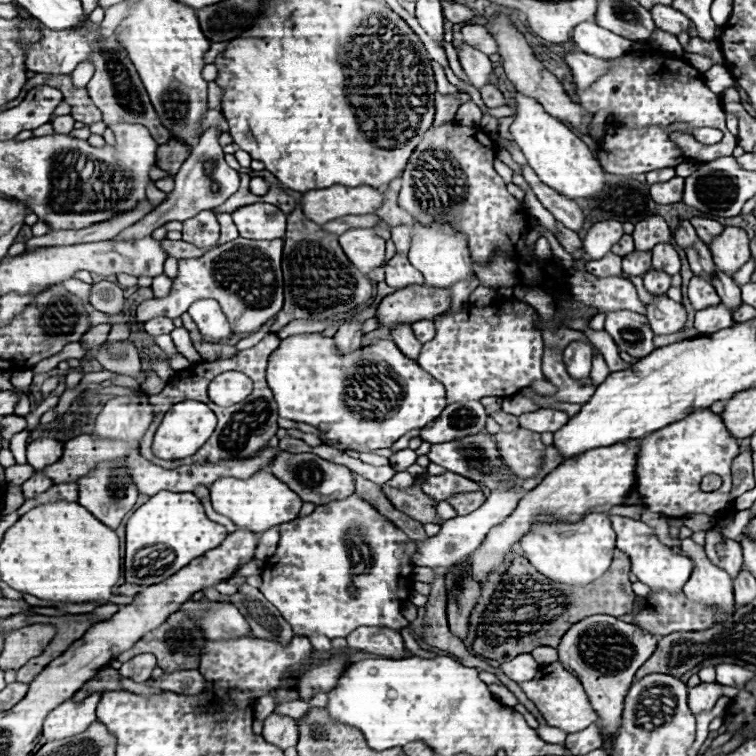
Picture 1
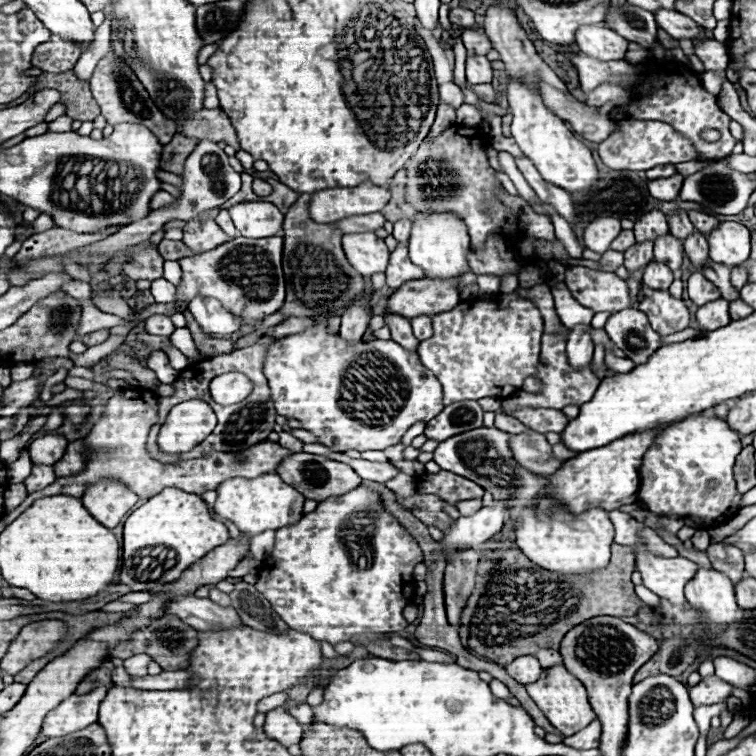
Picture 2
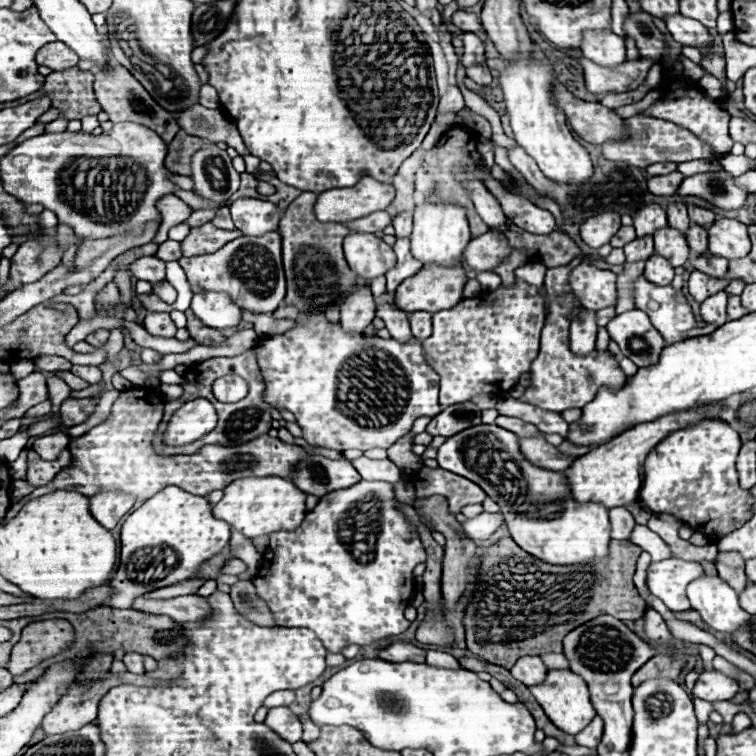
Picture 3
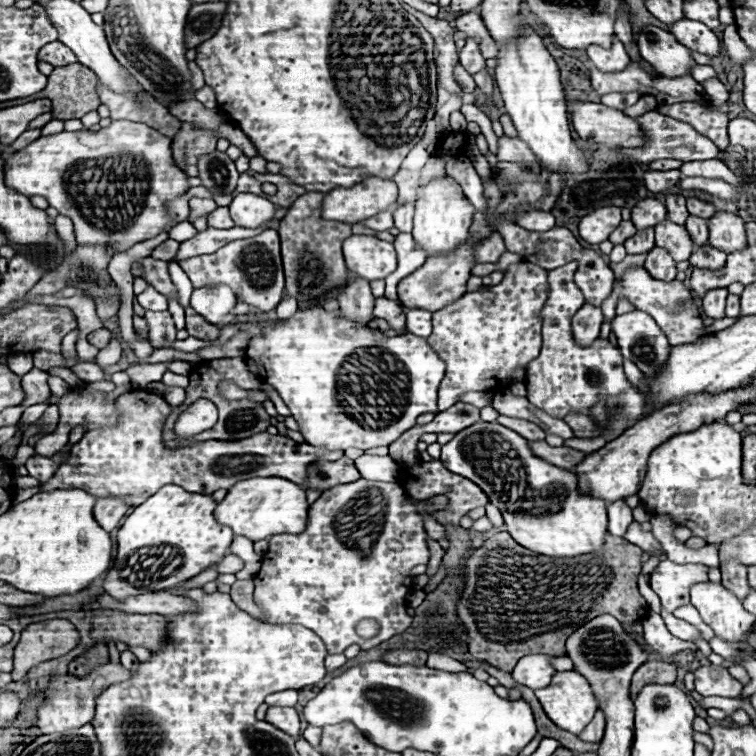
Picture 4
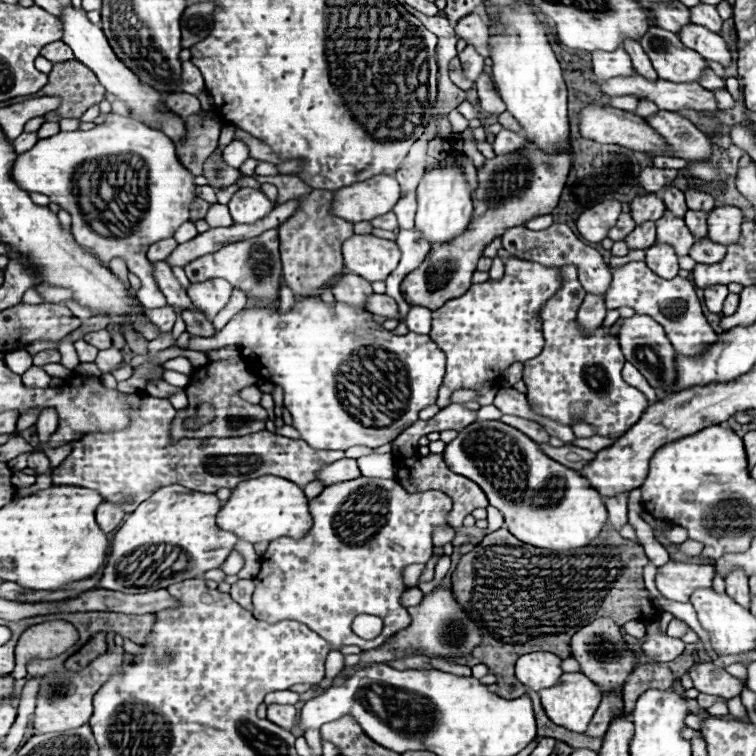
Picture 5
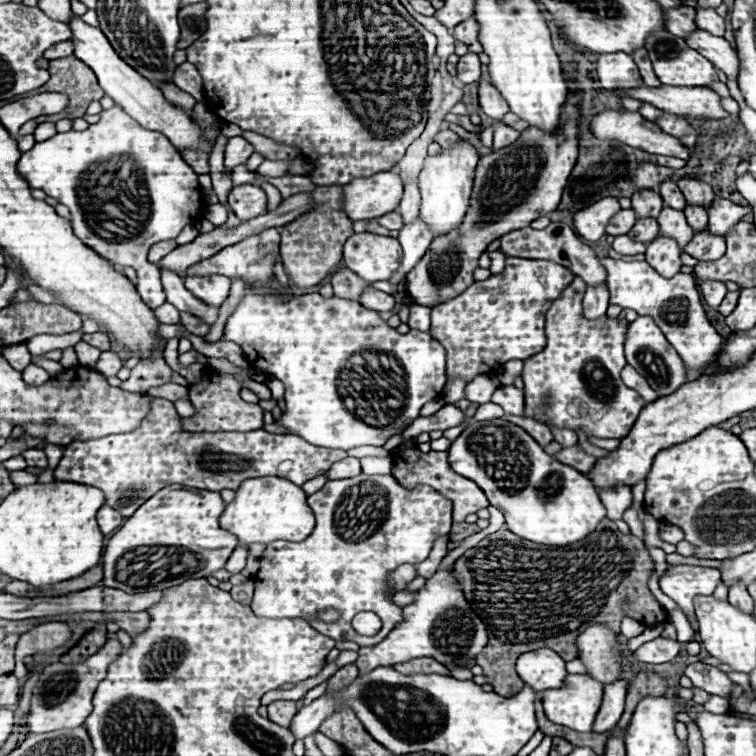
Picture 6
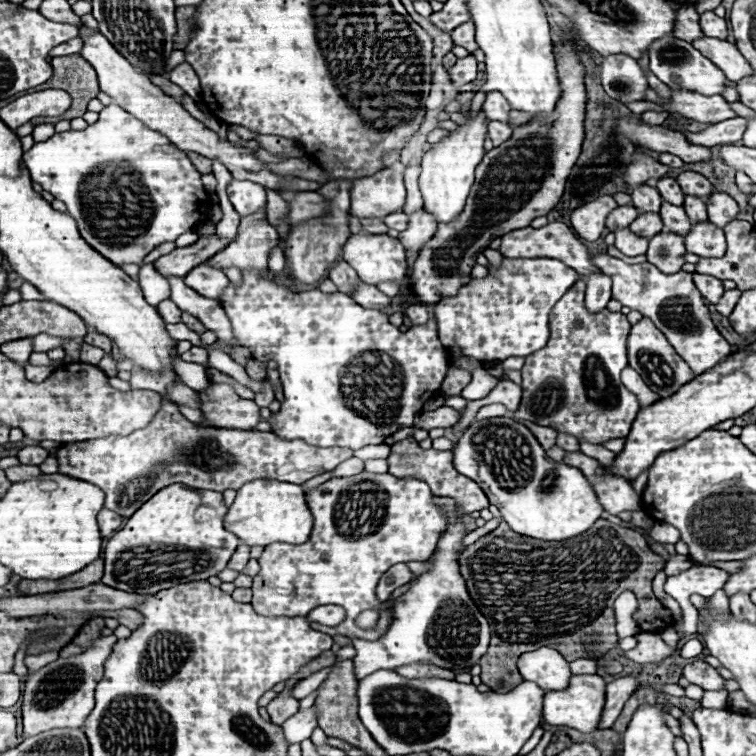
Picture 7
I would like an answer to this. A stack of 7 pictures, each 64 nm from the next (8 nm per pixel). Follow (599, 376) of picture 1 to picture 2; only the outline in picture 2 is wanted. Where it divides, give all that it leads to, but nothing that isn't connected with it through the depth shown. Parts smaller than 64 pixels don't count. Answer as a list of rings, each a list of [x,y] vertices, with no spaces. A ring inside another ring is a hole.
[[[602,345],[595,346],[592,368],[596,370],[598,376],[604,376],[604,347]]]

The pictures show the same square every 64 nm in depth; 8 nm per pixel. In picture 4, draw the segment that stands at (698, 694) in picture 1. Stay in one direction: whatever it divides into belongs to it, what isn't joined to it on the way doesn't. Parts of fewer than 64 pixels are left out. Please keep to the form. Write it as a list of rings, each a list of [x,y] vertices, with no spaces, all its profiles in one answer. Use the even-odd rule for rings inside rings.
[[[702,666],[694,672],[696,676],[696,692],[702,696],[720,696],[720,698],[738,698],[742,692],[742,684],[728,674],[722,666]]]

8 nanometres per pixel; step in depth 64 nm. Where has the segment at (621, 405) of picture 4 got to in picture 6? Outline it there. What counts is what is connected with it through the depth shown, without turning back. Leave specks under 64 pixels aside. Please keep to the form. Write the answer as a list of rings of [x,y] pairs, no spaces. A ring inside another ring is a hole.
[[[574,278],[546,312],[546,348],[524,360],[524,412],[528,418],[554,424],[558,428],[584,428],[588,436],[622,439],[646,406],[644,398],[620,380],[620,370],[626,366],[624,334],[628,322],[624,318],[610,320],[608,316],[586,320],[582,316],[584,288],[586,284],[580,278]],[[570,402],[572,414],[568,412]]]

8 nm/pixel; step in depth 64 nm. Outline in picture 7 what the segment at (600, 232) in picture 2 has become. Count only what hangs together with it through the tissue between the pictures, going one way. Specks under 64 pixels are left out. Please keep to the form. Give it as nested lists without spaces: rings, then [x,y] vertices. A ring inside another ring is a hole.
[[[602,196],[590,204],[584,204],[582,208],[576,208],[570,216],[572,228],[576,234],[588,242],[596,242],[602,232],[604,232],[604,222],[608,218],[608,212],[616,208],[618,204],[614,202],[612,196]]]

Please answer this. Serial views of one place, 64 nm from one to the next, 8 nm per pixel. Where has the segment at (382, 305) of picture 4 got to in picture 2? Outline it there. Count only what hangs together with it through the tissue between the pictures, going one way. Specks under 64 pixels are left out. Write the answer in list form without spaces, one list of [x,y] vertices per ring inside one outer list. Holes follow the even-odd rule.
[[[384,314],[384,320],[390,326],[394,342],[398,342],[402,348],[408,348],[408,350],[418,348],[420,340],[416,340],[416,336],[412,336],[410,320],[404,320],[402,316],[396,316],[396,314]]]

